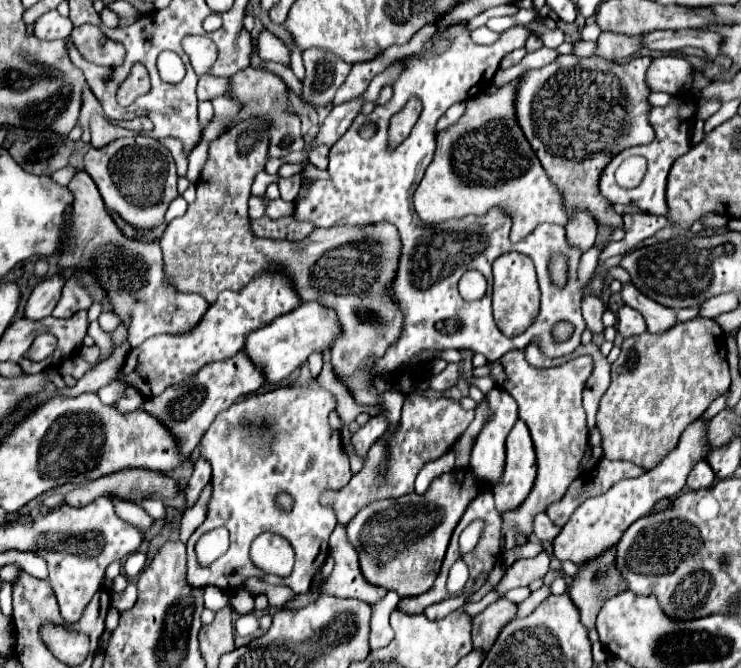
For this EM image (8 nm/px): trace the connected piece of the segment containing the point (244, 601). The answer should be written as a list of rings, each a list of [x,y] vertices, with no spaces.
[[[244,590],[234,592],[234,594],[230,596],[230,604],[232,604],[232,608],[234,608],[240,616],[254,612],[254,596],[248,594],[248,592],[244,592]]]

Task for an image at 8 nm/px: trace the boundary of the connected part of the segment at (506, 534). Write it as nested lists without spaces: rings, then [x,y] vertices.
[[[510,350],[502,358],[488,362],[490,378],[496,386],[506,386],[506,392],[518,402],[520,418],[526,422],[534,450],[536,450],[536,480],[528,494],[528,498],[514,510],[506,512],[502,518],[502,532],[500,532],[500,548],[508,550],[518,544],[516,532],[520,536],[532,534],[534,516],[544,512],[548,504],[562,498],[566,488],[578,476],[578,464],[584,456],[588,444],[588,430],[586,430],[586,412],[582,406],[582,392],[586,380],[594,370],[594,362],[590,356],[578,356],[562,366],[554,368],[532,368],[524,360],[522,350]]]

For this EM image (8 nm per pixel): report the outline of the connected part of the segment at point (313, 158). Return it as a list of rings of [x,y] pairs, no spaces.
[[[318,146],[310,152],[310,162],[320,168],[320,170],[326,170],[328,168],[328,152],[330,152],[330,146]]]

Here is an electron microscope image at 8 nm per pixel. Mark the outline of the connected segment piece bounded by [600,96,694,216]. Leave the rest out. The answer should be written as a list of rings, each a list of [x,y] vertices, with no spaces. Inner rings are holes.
[[[676,96],[676,100],[666,106],[666,108],[652,108],[650,110],[650,124],[656,132],[654,142],[646,144],[646,146],[636,146],[636,148],[628,148],[626,152],[620,152],[618,156],[614,156],[614,160],[608,164],[606,172],[602,172],[602,180],[600,180],[600,188],[602,194],[614,202],[614,204],[634,204],[638,206],[642,212],[648,214],[658,214],[658,216],[666,216],[668,214],[668,204],[666,204],[666,182],[668,182],[668,172],[674,164],[676,158],[680,158],[682,154],[686,154],[690,150],[688,146],[688,132],[692,126],[692,116],[694,116],[694,102],[692,108],[686,104],[686,100],[682,96]],[[630,156],[644,156],[648,160],[648,172],[644,176],[644,180],[640,182],[640,186],[636,186],[634,190],[626,190],[620,188],[614,180],[614,172],[616,168],[622,164],[622,160],[630,158]]]

